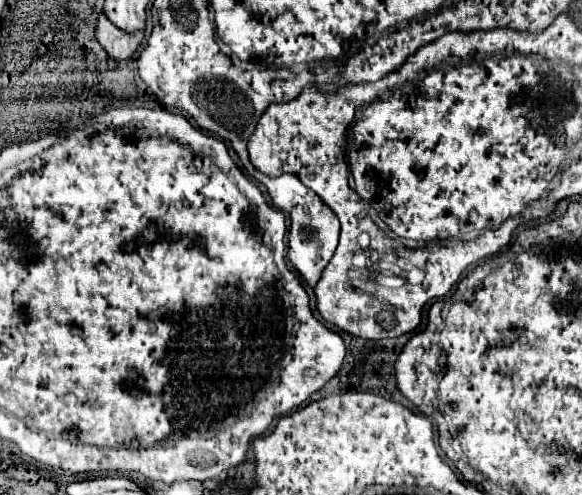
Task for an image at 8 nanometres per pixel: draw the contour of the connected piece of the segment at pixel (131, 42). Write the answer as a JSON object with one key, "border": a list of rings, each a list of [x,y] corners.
{"border":[[[100,16],[98,26],[96,26],[96,38],[114,60],[122,62],[134,54],[134,50],[144,40],[144,34],[142,32],[128,34],[124,30],[120,30],[118,26],[112,26],[112,22],[108,22],[108,18]]]}

